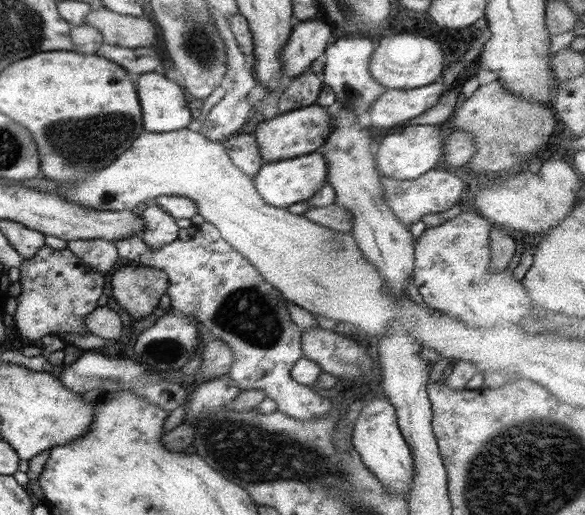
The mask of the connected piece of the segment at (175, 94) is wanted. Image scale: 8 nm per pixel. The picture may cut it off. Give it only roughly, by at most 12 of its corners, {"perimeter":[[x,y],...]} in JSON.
{"perimeter":[[159,72],[136,81],[145,132],[192,121],[183,89]]}

